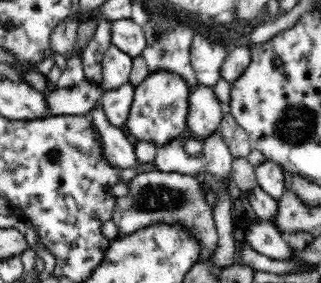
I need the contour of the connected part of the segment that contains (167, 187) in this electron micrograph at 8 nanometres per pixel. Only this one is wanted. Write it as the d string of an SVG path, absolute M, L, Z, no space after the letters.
M153 171L139 172L130 182L130 192L125 197L116 198L116 207L112 216L119 227L117 238L133 234L136 230L151 225L179 225L187 227L195 241L199 243L199 264L209 264L218 242L218 232L214 221L214 209L211 201L211 182L199 175L180 172Z

